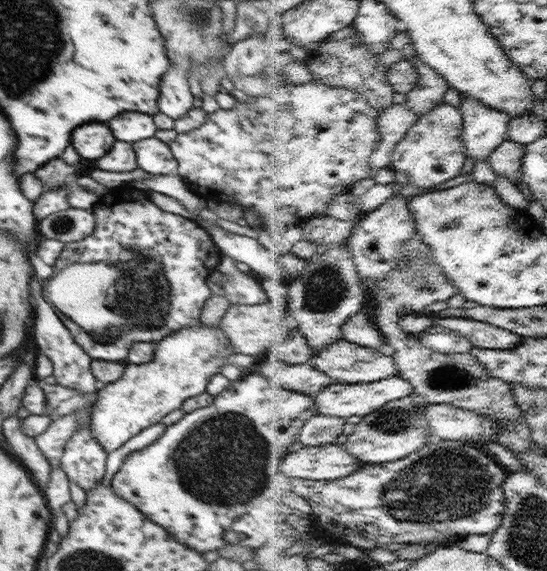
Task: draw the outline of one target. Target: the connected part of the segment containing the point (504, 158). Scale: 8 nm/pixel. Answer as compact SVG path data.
M508 138L490 157L491 163L498 175L506 175L516 183L524 181L524 159L528 145Z

